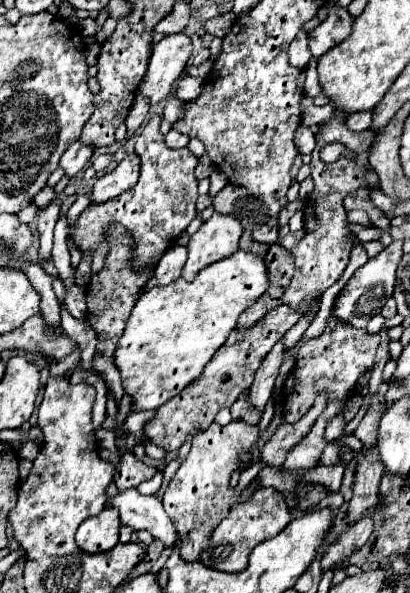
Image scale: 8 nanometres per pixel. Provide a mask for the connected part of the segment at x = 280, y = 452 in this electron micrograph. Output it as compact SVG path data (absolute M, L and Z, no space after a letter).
M317 396L313 408L295 424L283 424L273 436L271 440L265 444L263 452L261 452L261 460L267 466L279 468L285 462L285 456L289 452L289 448L293 448L293 444L301 442L313 428L317 416L325 410L325 396Z

